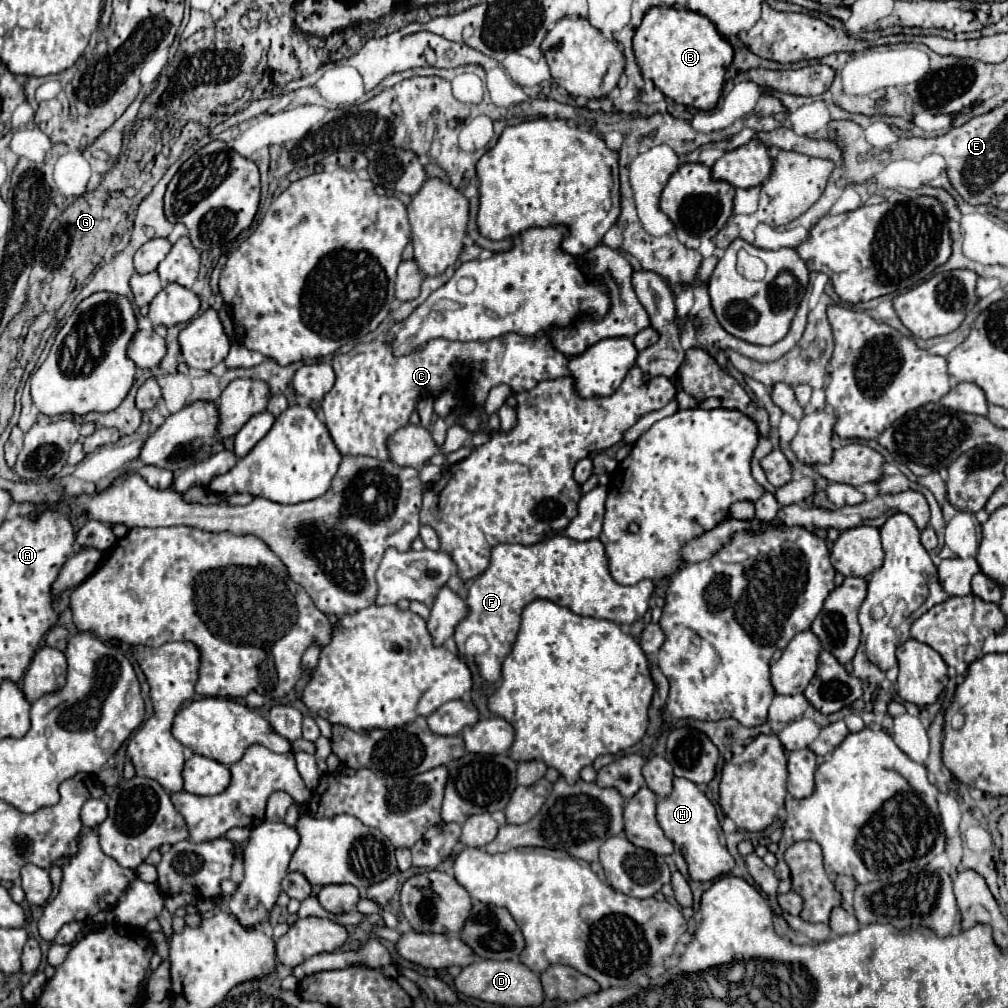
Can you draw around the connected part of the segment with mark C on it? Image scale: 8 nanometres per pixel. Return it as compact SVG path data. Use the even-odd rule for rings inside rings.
M506 333L498 339L492 339L488 343L480 341L448 341L448 339L432 339L424 345L422 351L416 351L414 355L392 355L392 347L386 343L372 341L368 345L368 351L346 355L336 355L332 359L332 367L336 373L334 387L324 395L322 411L324 411L324 423L330 429L330 435L342 455L368 455L378 457L382 461L388 461L388 439L404 425L410 423L410 415L416 409L416 405L426 397L438 397L446 391L454 393L456 397L456 423L460 423L462 413L470 415L482 415L484 413L484 401L488 397L488 391L500 383L506 383L512 387L514 393L528 391L536 387L536 383L544 379L558 379L570 375L568 371L568 357L556 351L552 347L552 341L548 335L536 337L522 337L518 333Z

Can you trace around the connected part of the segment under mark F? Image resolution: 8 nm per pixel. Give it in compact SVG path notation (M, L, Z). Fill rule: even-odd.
M552 535L536 545L496 545L492 549L488 569L474 579L468 591L468 617L456 627L454 639L458 651L464 655L464 641L478 633L488 641L488 651L476 655L474 661L486 681L500 679L500 663L504 655L512 651L512 643L516 641L520 627L522 609L534 599L548 599L568 607L578 615L610 619L620 625L632 625L646 611L646 599L654 591L654 583L650 579L642 579L636 585L620 585L612 579L608 571L608 557L600 541L574 541L566 535Z

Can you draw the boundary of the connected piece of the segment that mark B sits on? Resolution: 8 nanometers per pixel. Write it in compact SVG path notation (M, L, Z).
M652 7L634 33L634 55L642 77L652 79L668 99L686 107L712 109L722 93L724 73L734 49L706 15L688 9Z

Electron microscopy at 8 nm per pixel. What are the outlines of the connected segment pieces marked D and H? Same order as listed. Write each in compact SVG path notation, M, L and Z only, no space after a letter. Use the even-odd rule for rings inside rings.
M478 959L472 965L464 967L462 973L454 979L456 991L468 997L476 997L488 1003L498 1003L506 1007L540 1007L544 1001L544 989L540 977L516 961L492 961Z
M680 777L674 779L672 793L658 803L658 823L668 835L668 839L676 847L680 847L688 863L690 877L694 881L710 881L710 879L720 877L722 873L732 871L734 859L728 853L728 849L722 847L718 841L716 809L710 803L710 799L698 789L698 785L692 783L690 779L680 779Z

